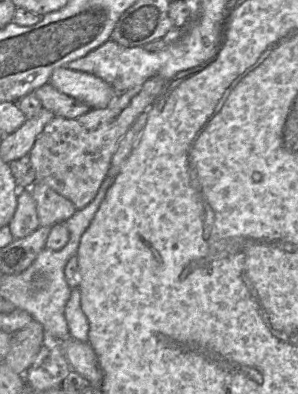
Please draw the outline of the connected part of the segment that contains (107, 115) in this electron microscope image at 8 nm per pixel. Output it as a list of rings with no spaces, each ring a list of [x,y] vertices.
[[[154,76],[131,90],[118,93],[115,100],[103,109],[91,109],[73,119],[55,116],[43,128],[28,154],[36,181],[45,183],[69,199],[77,210],[86,207],[108,174],[120,139],[137,117],[148,110],[166,82],[162,77]]]

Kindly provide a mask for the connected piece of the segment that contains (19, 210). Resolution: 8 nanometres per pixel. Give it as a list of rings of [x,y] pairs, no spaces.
[[[20,189],[17,207],[9,223],[14,239],[25,237],[39,227],[36,201],[30,189]]]

